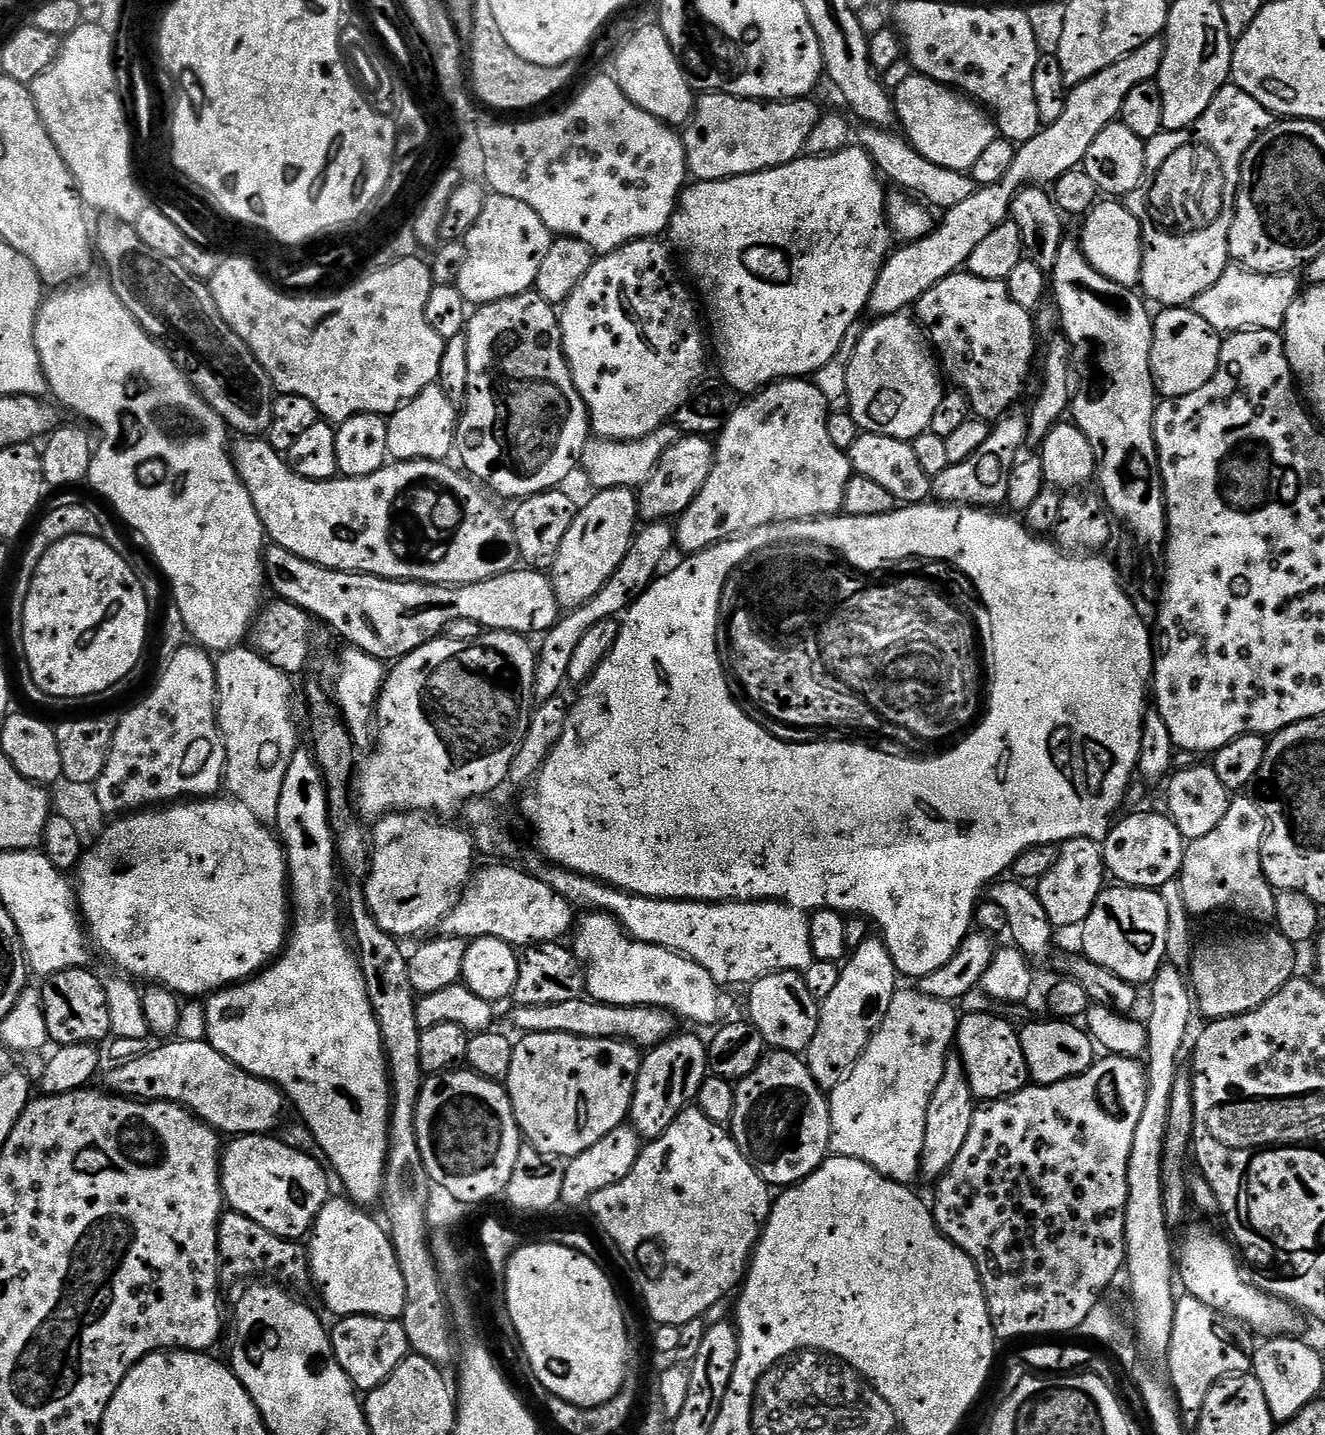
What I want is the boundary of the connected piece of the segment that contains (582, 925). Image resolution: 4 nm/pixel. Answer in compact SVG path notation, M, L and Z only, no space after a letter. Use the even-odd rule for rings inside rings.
M595 910L581 915L574 928L574 951L586 965L586 992L597 1004L616 1004L619 1008L655 1006L672 1013L673 1017L693 1020L696 1024L719 1025L733 1015L736 1000L731 991L710 978L710 970L698 966L690 958L638 942L624 931L617 917Z

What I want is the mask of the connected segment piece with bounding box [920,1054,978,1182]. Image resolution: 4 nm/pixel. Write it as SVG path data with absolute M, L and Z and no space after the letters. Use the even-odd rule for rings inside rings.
M949 1055L948 1061L944 1063L942 1078L930 1098L930 1110L926 1110L926 1138L920 1159L920 1176L923 1179L939 1181L944 1171L954 1162L954 1158L958 1158L962 1145L970 1135L970 1122L974 1122L977 1103L959 1055Z

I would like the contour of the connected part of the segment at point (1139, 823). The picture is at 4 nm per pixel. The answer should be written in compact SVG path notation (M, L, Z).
M1132 812L1128 817L1117 819L1113 823L1108 835L1102 841L1102 851L1104 854L1104 867L1107 875L1112 876L1113 881L1129 888L1151 888L1159 890L1166 883L1179 877L1184 861L1184 850L1186 841L1184 836L1178 830L1178 826L1172 820L1172 817L1160 812Z

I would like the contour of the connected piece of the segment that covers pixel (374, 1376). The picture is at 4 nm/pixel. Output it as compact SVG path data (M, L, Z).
M345 1316L337 1319L335 1323L336 1325L331 1325L330 1335L332 1349L338 1358L338 1366L346 1370L350 1382L361 1393L367 1394L382 1382L386 1382L386 1378L390 1378L390 1374L394 1374L396 1367L410 1354L406 1330L400 1320L387 1320L377 1316Z

